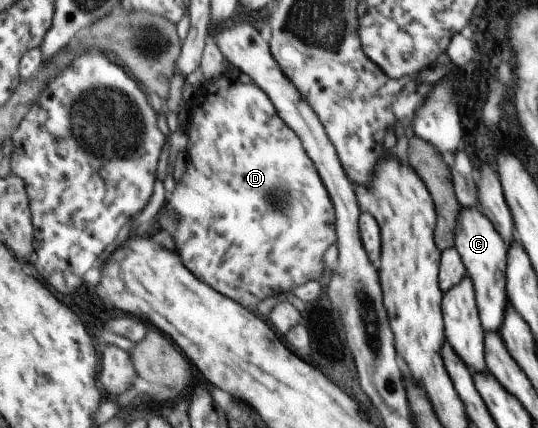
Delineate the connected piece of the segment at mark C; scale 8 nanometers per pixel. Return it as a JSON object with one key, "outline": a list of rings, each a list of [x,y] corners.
{"outline":[[[462,206],[460,216],[457,217],[453,248],[458,252],[467,276],[473,282],[482,329],[497,333],[504,323],[507,307],[505,280],[508,268],[508,245],[506,241],[480,209]]]}

